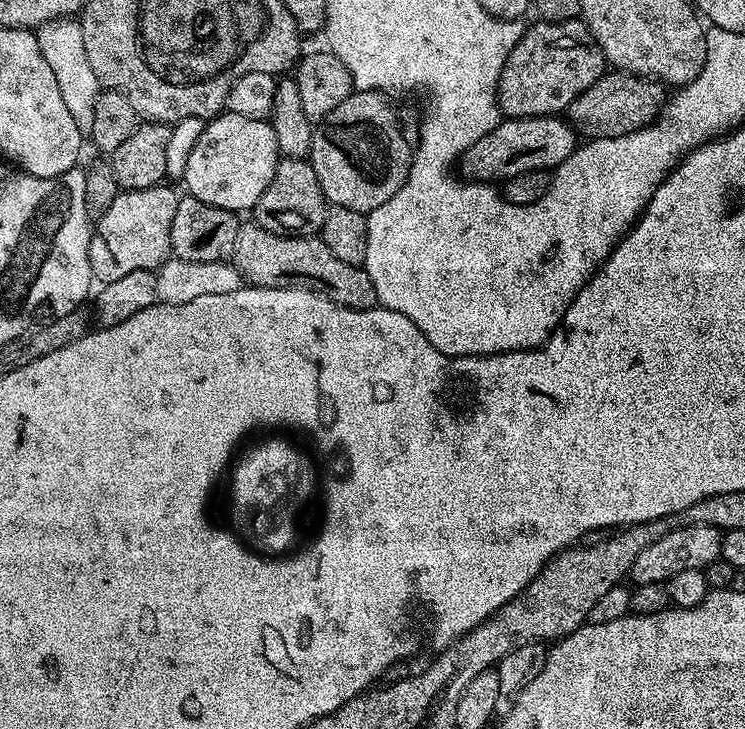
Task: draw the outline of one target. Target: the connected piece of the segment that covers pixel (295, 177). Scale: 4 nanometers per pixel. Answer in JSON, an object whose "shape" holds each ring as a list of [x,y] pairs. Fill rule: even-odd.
{"shape":[[[281,159],[274,170],[274,178],[270,178],[270,186],[258,198],[254,209],[255,223],[266,230],[278,232],[286,236],[314,236],[324,227],[324,219],[329,210],[329,203],[324,199],[322,186],[318,182],[318,174],[314,174],[314,166],[307,159]]]}

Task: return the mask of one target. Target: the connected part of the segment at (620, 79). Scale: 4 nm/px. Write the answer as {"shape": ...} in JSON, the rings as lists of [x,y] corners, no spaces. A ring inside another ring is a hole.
{"shape":[[[619,70],[605,71],[590,87],[582,90],[574,102],[566,109],[569,121],[585,137],[621,136],[645,128],[659,117],[665,103],[665,85],[651,76],[637,76],[635,72]],[[584,131],[584,132],[583,132]]]}

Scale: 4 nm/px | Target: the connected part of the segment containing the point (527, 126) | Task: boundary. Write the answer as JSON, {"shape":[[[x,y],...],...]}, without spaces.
{"shape":[[[556,114],[504,118],[494,130],[478,138],[474,146],[465,150],[458,168],[465,177],[476,182],[503,182],[528,170],[548,172],[559,167],[577,149],[576,136],[577,129]]]}

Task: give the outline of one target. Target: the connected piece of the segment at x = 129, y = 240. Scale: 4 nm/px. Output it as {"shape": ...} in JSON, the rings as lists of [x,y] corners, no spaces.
{"shape":[[[161,182],[149,188],[130,188],[120,191],[114,202],[110,202],[110,210],[106,210],[106,214],[102,214],[102,218],[95,221],[90,242],[90,266],[93,277],[101,285],[118,282],[118,278],[134,270],[159,269],[160,265],[172,256],[170,226],[174,223],[174,210],[178,210],[180,196],[166,185],[167,183]]]}

